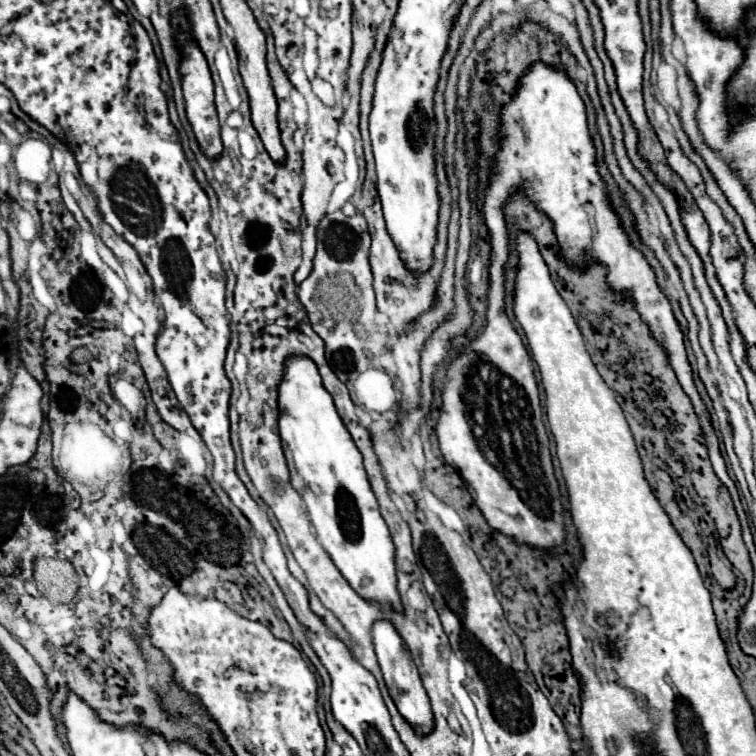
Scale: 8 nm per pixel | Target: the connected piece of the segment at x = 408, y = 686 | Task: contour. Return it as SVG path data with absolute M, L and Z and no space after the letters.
M386 620L376 622L374 630L374 648L376 648L376 656L378 656L378 664L382 668L384 674L384 682L388 686L388 692L398 708L398 712L402 714L402 718L414 728L414 732L418 732L418 736L428 736L434 730L434 714L430 708L430 700L426 696L426 690L422 686L422 680L418 676L418 670L412 662L412 656L404 644L404 640L398 636L398 632L394 630L394 626Z

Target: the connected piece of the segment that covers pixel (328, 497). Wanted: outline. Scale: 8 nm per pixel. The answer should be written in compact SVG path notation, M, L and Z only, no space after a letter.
M294 356L286 360L278 406L278 426L292 486L308 506L318 542L358 596L372 604L390 604L390 608L402 612L392 536L368 484L362 454L342 424L332 396L322 386L316 364L310 358Z

